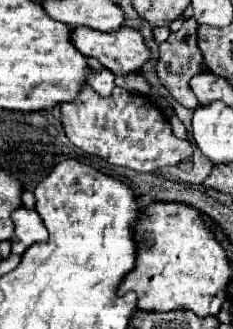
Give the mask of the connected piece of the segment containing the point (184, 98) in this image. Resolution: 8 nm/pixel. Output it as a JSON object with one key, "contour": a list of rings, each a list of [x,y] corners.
{"contour":[[[188,18],[178,32],[172,32],[168,36],[168,40],[164,44],[160,44],[160,58],[158,58],[158,66],[156,66],[160,82],[186,108],[196,108],[198,106],[198,100],[196,100],[192,88],[188,88],[188,82],[198,72],[204,72],[204,58],[202,58],[202,52],[198,48],[198,42],[196,42],[196,28],[198,28],[196,26],[196,20],[194,18]]]}

